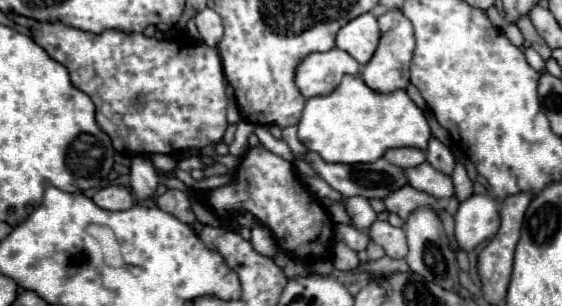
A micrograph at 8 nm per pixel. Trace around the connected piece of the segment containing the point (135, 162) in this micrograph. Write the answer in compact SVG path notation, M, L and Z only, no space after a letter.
M134 157L132 159L132 169L130 169L130 189L132 195L142 201L154 195L158 187L158 173L148 157Z

